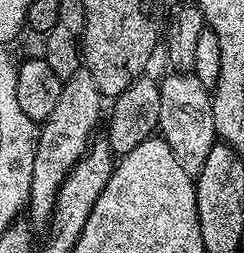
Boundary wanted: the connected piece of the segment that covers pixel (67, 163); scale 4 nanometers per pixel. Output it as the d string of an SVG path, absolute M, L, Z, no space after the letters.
M83 67L63 82L58 105L52 109L51 115L47 115L45 121L40 122L37 150L35 151L35 171L31 171L31 191L27 202L27 217L34 226L48 226L52 222L58 191L63 187L67 175L77 166L79 159L89 150L89 146L94 140L95 134L93 132L96 131L97 120L101 117L101 104L103 104L103 98L99 87L95 85L95 79L91 77L89 70Z

